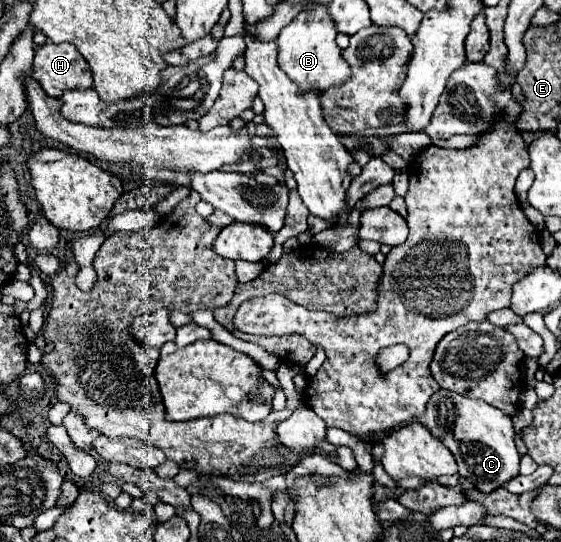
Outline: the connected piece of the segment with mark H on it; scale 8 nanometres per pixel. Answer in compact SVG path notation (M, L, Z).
M46 43L42 47L36 49L34 55L34 73L32 79L36 79L40 83L40 87L46 91L46 95L52 97L60 97L66 89L88 89L94 85L92 73L88 69L88 63L84 61L82 53L78 49L74 49L72 43Z

